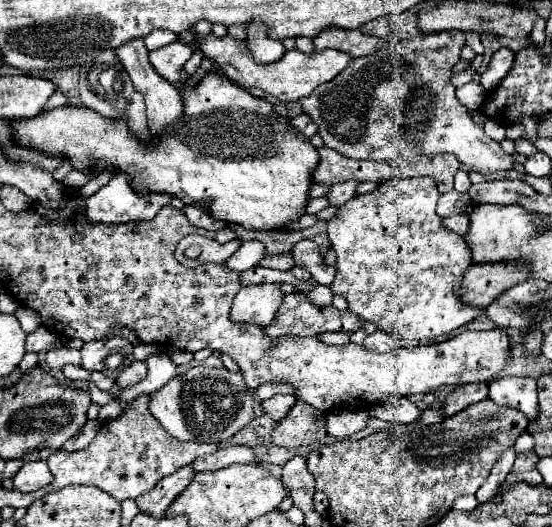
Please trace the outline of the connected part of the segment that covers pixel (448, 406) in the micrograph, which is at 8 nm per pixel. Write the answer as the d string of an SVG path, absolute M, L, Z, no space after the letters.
M464 384L464 386L456 388L442 404L444 418L450 418L450 416L458 414L460 410L464 410L466 406L488 398L486 392L488 392L488 384Z

